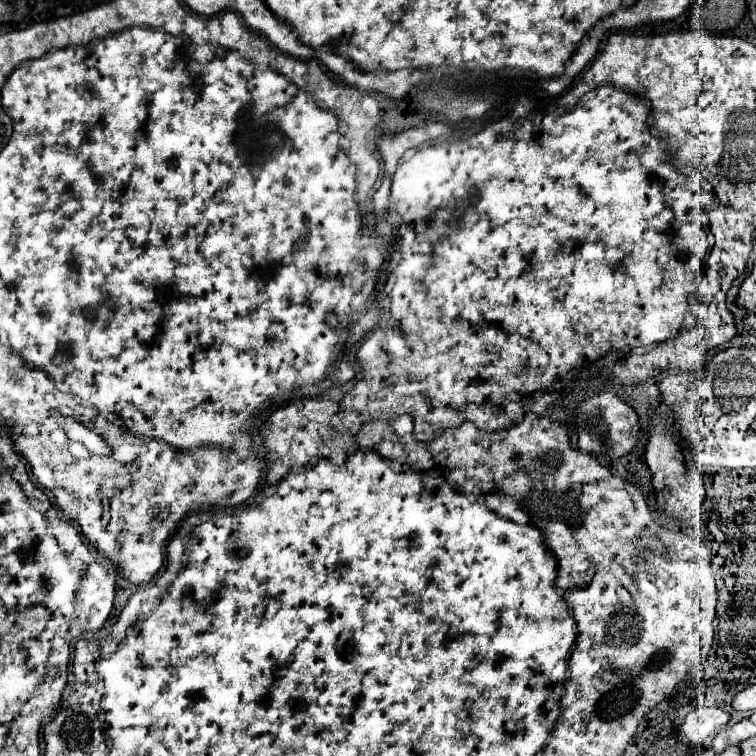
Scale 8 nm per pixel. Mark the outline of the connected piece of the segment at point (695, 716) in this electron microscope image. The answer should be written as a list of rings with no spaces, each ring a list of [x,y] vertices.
[[[700,706],[692,710],[682,724],[682,732],[696,746],[702,746],[708,736],[716,734],[722,726],[726,726],[730,714],[722,706]]]

